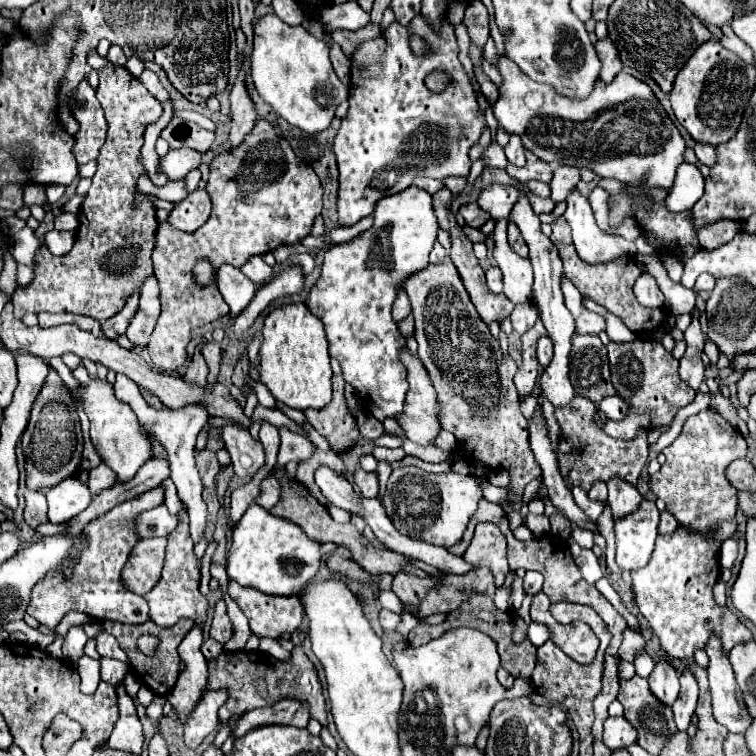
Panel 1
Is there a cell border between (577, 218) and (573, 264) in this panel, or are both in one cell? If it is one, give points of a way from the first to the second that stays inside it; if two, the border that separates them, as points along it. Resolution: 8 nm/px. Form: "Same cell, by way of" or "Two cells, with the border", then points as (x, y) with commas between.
Two cells, with the border (563, 216), (571, 226), (572, 242), (576, 247), (578, 256), (582, 260), (590, 264), (599, 264), (624, 256), (634, 256)

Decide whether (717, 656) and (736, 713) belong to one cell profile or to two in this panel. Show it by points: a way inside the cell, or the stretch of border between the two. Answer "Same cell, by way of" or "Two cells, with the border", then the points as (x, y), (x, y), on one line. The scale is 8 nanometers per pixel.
Same cell, by way of (724, 703)

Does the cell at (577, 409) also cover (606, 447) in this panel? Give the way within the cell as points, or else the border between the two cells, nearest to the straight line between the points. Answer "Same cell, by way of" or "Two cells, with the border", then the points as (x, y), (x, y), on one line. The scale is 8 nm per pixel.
Same cell, by way of (584, 433), (604, 449)

